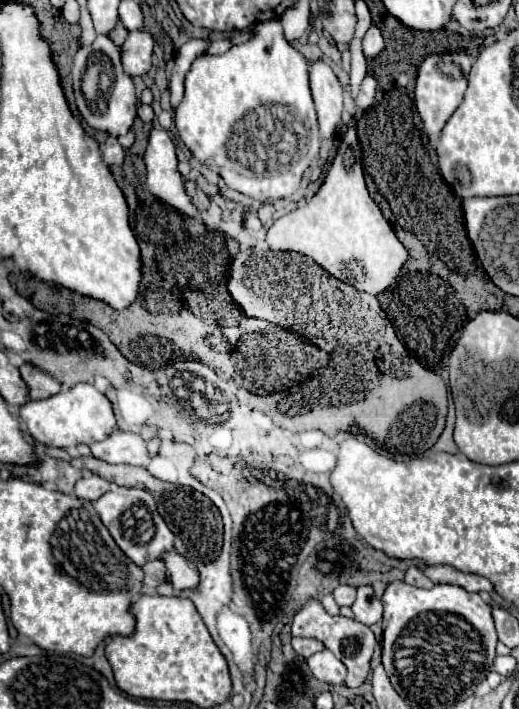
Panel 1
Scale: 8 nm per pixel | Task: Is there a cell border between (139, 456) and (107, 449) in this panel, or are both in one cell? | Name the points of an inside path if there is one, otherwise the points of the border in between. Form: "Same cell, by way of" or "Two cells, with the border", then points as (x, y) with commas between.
Same cell, by way of (125, 442)

